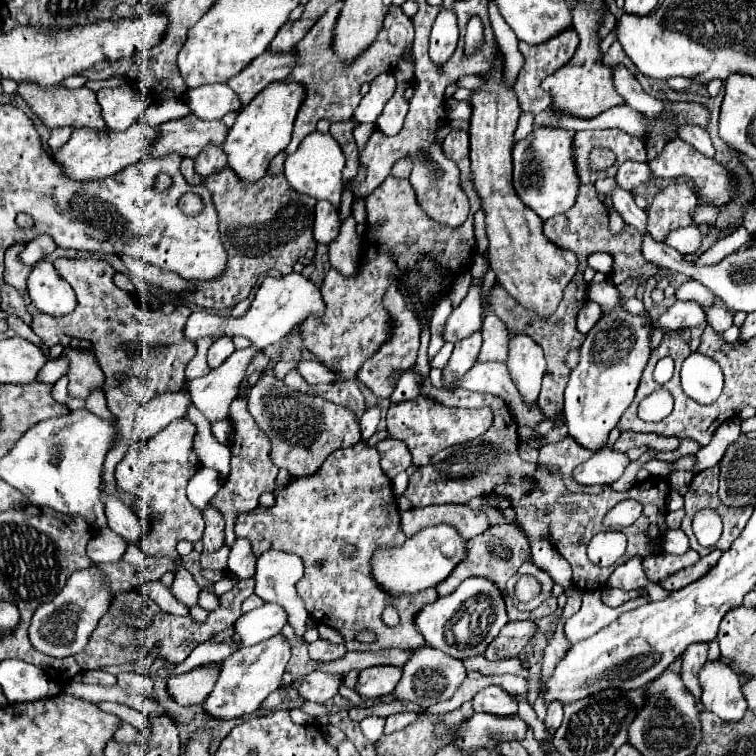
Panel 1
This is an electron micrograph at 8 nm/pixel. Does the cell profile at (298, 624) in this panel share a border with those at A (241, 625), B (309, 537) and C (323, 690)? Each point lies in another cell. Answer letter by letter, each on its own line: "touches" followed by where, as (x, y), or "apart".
A: touches (281, 606)
B: touches (298, 580)
C: apart

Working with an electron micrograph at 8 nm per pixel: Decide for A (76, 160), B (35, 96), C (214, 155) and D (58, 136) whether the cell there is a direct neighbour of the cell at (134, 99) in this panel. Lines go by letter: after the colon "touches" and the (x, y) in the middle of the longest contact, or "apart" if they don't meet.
A: touches (121, 131)
B: touches (100, 110)
C: apart
D: apart

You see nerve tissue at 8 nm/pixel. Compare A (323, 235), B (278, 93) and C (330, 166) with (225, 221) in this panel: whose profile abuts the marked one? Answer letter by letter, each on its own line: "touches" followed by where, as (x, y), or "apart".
A: touches (313, 224)
B: touches (260, 178)
C: touches (290, 184)

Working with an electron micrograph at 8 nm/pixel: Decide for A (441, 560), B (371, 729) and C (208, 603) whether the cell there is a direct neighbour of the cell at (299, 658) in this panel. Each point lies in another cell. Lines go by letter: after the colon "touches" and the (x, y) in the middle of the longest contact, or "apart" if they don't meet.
A: apart
B: apart
C: apart

